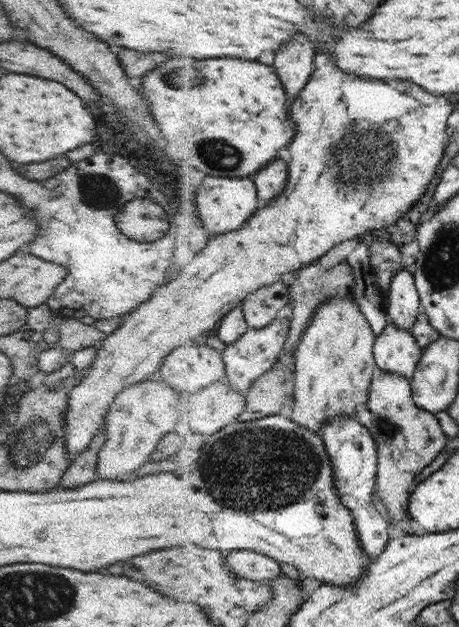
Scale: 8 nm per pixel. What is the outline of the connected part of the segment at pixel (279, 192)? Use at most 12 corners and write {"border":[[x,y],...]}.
{"border":[[278,158],[255,175],[263,205],[287,191],[291,170]]}

